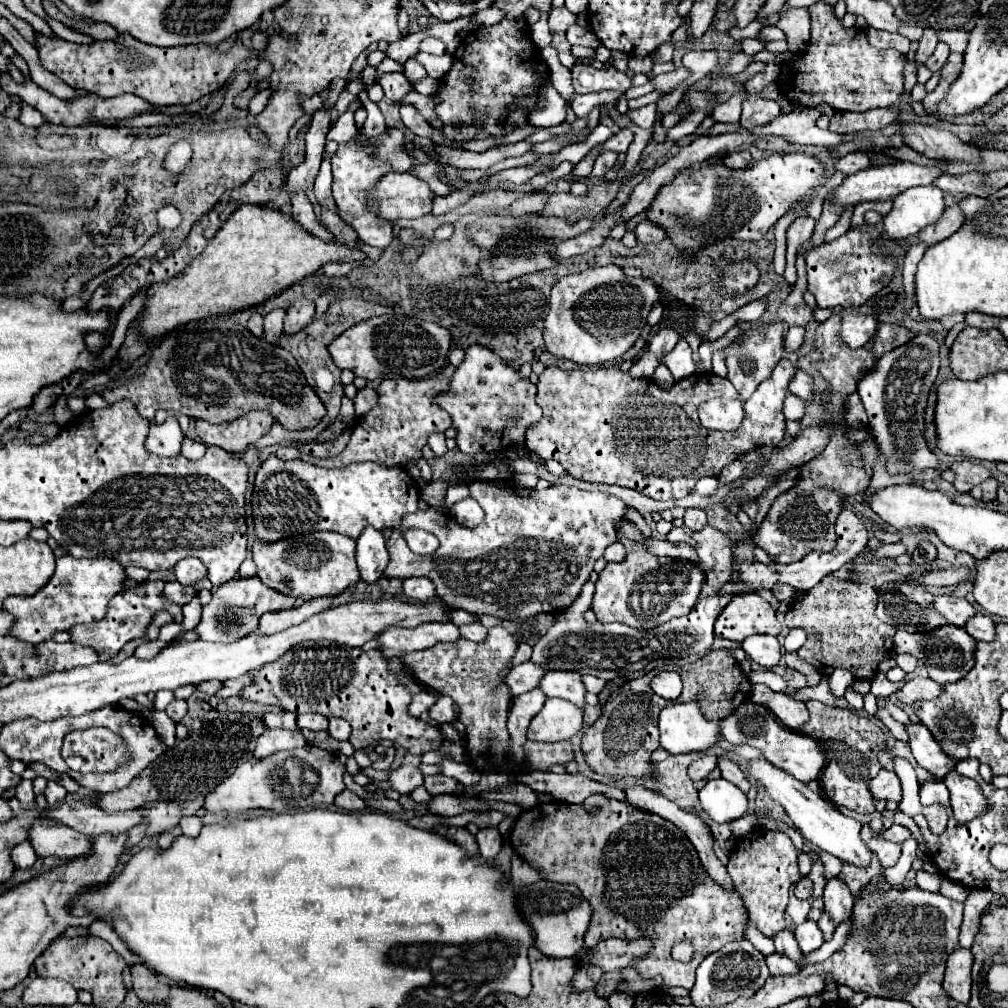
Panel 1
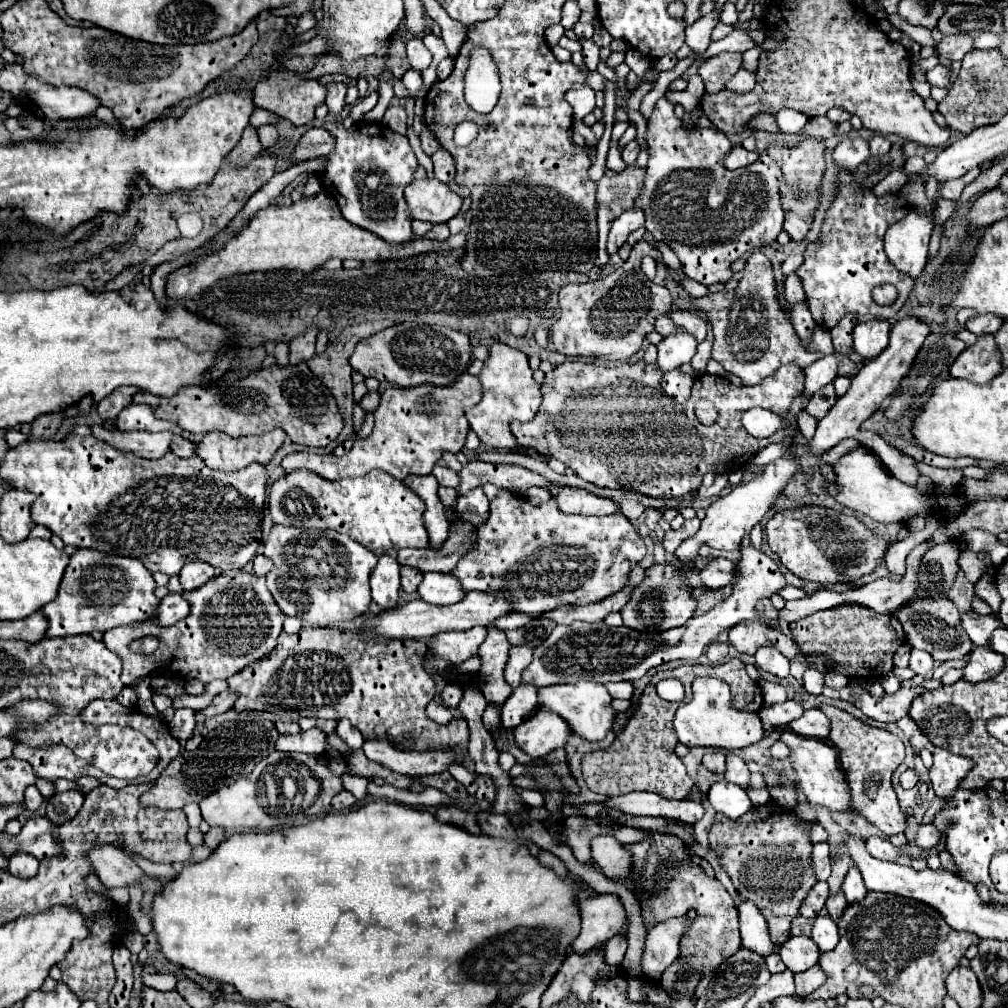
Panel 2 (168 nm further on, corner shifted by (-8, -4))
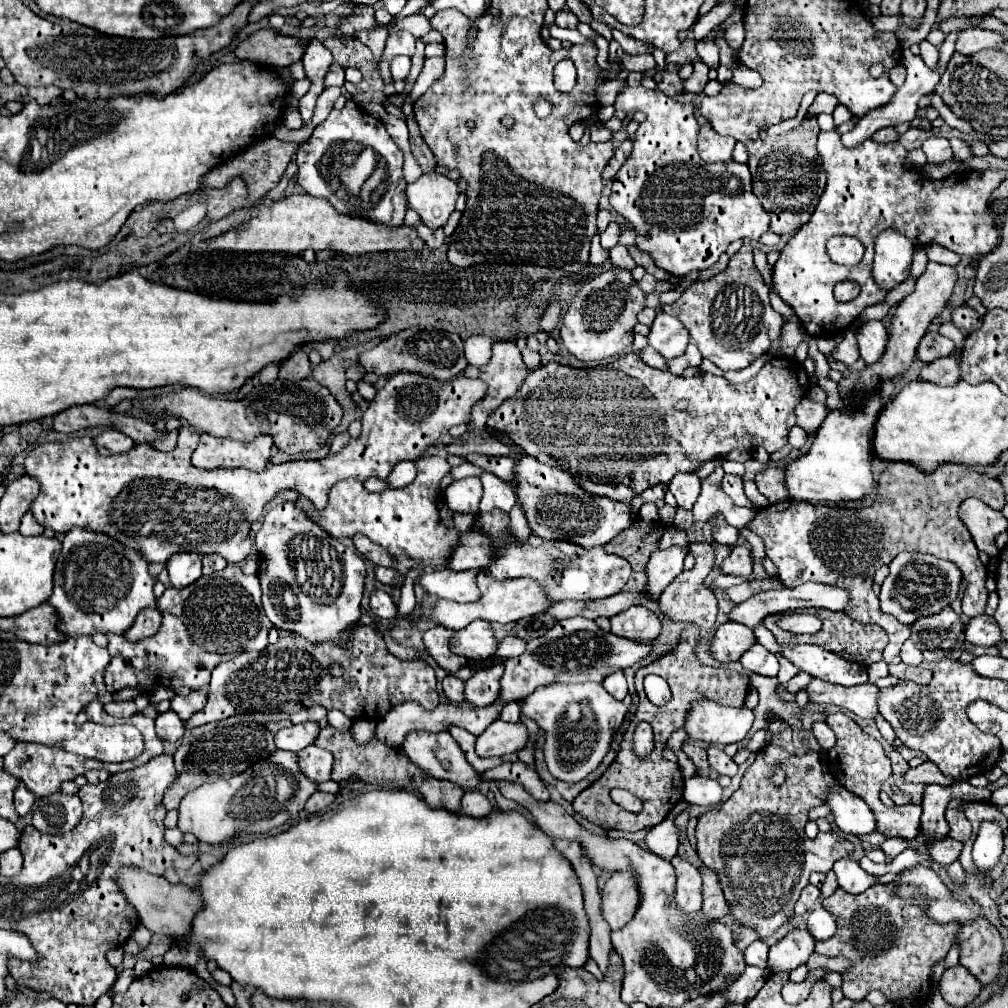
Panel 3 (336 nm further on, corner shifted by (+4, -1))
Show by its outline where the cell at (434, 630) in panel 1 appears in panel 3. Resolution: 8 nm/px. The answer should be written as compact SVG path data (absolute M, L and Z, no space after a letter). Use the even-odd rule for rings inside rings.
M474 620L466 628L456 630L450 638L450 650L470 660L486 660L496 650L496 638L490 624L484 620Z

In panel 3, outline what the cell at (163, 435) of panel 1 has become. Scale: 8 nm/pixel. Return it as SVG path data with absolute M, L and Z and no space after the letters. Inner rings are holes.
M104 430L98 438L96 438L96 448L100 454L104 456L112 456L112 454L126 454L130 452L130 448L134 448L136 442L126 436L120 430Z

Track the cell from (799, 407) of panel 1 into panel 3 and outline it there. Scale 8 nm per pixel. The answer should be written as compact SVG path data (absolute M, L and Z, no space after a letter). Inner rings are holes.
M794 426L794 428L790 428L790 444L792 444L792 448L800 450L800 448L804 446L806 438L808 438L808 434L806 434L806 432L804 432L800 426Z

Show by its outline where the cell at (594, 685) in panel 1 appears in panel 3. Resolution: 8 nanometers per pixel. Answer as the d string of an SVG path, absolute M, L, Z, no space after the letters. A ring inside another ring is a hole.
M614 672L614 674L610 674L610 676L602 682L602 686L604 686L606 692L612 694L616 700L622 700L622 698L628 694L626 678L624 678L622 672Z

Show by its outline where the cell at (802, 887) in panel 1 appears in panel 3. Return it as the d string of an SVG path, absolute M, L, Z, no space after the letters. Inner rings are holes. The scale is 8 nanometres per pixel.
M808 884L808 886L802 890L802 894L800 894L800 900L796 902L796 908L794 908L794 912L796 912L796 914L804 914L804 912L812 910L814 902L818 900L818 896L820 896L820 890L818 890L816 886Z

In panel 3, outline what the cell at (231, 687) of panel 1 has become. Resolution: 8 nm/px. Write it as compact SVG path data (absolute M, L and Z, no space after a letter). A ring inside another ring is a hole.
M196 690L196 692L190 692L188 696L174 696L172 698L172 710L178 712L178 716L182 720L188 720L194 712L202 710L206 704L206 692L202 690Z

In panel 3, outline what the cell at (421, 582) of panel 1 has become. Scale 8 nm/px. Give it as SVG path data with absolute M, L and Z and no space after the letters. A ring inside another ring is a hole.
M440 568L440 570L434 570L432 574L422 574L418 582L430 596L438 596L454 602L474 602L480 598L474 574L476 574L474 570L452 572L452 570Z

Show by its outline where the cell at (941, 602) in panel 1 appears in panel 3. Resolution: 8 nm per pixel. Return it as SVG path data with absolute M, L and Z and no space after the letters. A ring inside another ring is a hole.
M980 614L980 616L970 618L964 634L966 634L966 640L976 646L994 646L996 642L1002 640L996 620L988 614Z

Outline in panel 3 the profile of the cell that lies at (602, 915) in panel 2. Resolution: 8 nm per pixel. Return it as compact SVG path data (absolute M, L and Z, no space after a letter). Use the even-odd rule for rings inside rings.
M612 874L600 892L602 916L612 930L622 928L632 920L638 906L638 890L630 874Z

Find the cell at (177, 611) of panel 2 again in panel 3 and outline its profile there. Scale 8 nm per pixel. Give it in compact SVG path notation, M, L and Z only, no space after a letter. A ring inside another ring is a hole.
M146 608L146 610L142 610L140 614L138 614L138 618L136 618L136 622L132 624L132 628L124 634L128 640L132 640L132 642L138 642L138 640L142 640L142 638L146 638L146 636L152 636L152 634L156 634L158 632L158 628L160 628L160 624L162 624L162 616L160 616L160 612L158 612L158 608Z

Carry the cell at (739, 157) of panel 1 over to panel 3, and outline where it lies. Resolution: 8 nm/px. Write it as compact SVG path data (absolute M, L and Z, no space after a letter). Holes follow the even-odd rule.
M702 124L698 138L698 152L704 162L730 162L736 140L732 136L720 136L710 124Z

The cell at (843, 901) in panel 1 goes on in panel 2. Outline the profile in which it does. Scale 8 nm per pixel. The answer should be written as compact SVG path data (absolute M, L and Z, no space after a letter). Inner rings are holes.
M852 867L848 873L846 873L846 879L842 883L842 893L846 895L848 903L860 903L864 897L866 897L866 887L864 887L864 881L862 881L862 875L856 867Z

